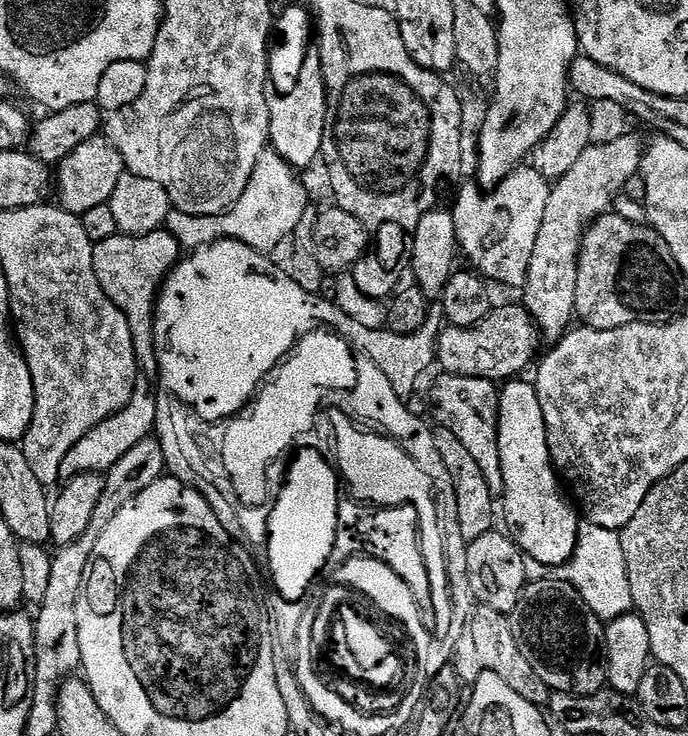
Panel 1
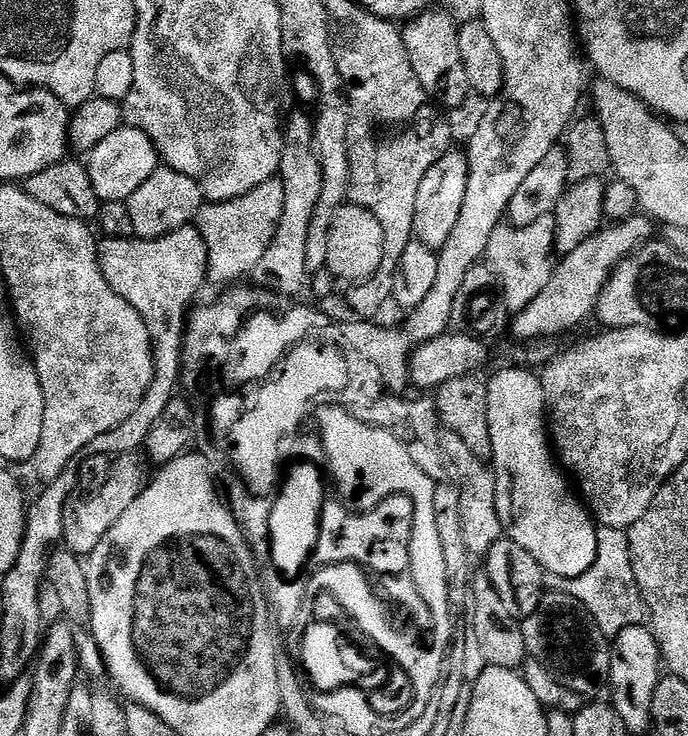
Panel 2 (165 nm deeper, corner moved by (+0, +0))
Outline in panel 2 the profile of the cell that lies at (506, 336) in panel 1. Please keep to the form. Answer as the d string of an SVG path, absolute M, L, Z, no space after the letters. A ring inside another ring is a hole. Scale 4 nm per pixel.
M635 214L628 220L601 227L599 232L582 242L582 246L565 253L555 265L546 290L542 290L542 294L538 294L530 306L515 313L510 324L510 336L520 340L516 342L548 342L553 339L551 336L560 336L578 327L587 316L591 317L595 313L598 298L613 270L641 244L653 239L652 227L654 221L651 216Z

